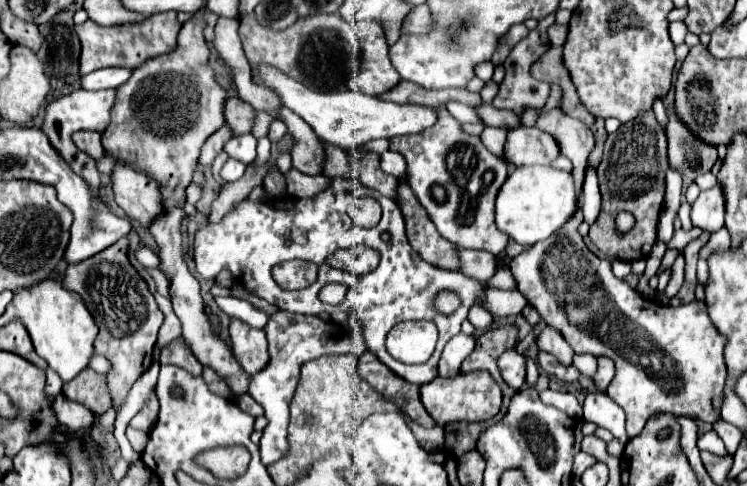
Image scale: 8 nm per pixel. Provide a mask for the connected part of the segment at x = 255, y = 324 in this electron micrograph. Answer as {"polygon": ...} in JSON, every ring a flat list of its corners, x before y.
{"polygon":[[218,296,218,306,220,306,222,312,226,312,228,316,248,324,250,328,264,328,266,322,268,322,268,314,256,310,246,300,238,300,238,298,232,298,232,296,226,296,226,298]]}

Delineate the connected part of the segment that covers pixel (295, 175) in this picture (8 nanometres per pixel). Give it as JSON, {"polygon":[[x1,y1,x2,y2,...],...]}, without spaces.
{"polygon":[[292,168,292,172,284,174,286,178,286,184,290,188,290,196,296,196,296,198,312,198,316,196,318,192,326,190,330,186,330,178,326,176,306,176,302,172,298,172,296,168]]}

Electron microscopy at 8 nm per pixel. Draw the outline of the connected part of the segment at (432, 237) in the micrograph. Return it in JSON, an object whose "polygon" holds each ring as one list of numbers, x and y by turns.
{"polygon":[[400,182,400,210,406,220,406,236,410,246,426,260,432,262,434,266,440,266,444,270,458,270,460,260,456,256,454,246,442,238,428,218,426,210,412,198,412,190,404,182]]}

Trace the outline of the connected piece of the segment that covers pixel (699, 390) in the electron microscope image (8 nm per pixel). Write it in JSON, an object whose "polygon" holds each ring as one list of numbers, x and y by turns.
{"polygon":[[554,108,548,114,540,114,536,128,556,138,560,146,560,154,572,162,572,178,576,182,578,208,576,214,560,230,556,230,556,234,552,234,552,238,546,238,544,242,536,242,534,246,526,248,522,254,512,258,510,272,516,280,518,290,528,298,530,306,534,306,540,312,542,320,564,336,564,340,572,346,576,354,606,356,614,360,616,376,608,386,608,396,626,410,626,430,630,438,640,434,646,420,656,412,672,412,678,416,696,414,698,420,714,422,720,416,726,364,724,364,724,338,716,330,716,326,712,326,706,304,694,300,678,308,670,308,670,306,666,308,660,306,658,302,644,300,634,288,628,286,626,280,616,278,612,274,610,258,598,258,586,248,578,232,578,226,584,222,582,184,588,168,588,156,594,150,594,142,596,142,594,134,584,122,566,116,564,112,560,112,560,108]]}

